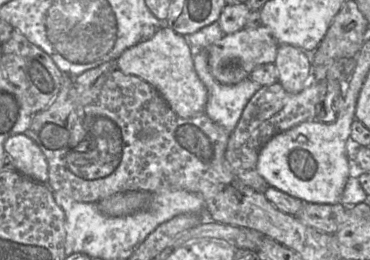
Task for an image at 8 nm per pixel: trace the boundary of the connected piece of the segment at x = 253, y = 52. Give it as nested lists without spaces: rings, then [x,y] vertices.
[[[264,25],[258,28],[243,28],[233,34],[224,34],[207,49],[208,66],[214,79],[222,85],[235,85],[249,78],[260,65],[274,63],[279,43]]]

